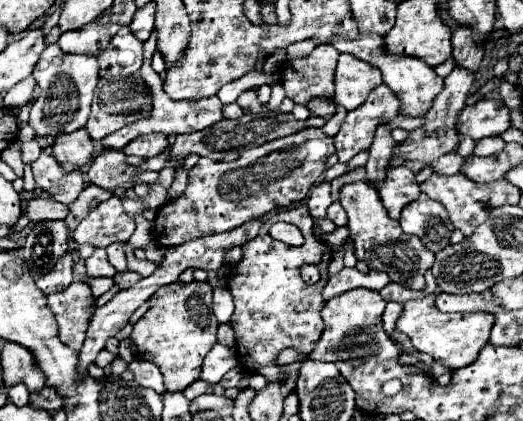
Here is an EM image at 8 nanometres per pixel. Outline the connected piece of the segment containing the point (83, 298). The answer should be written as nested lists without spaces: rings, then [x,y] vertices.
[[[79,260],[73,268],[73,282],[69,288],[49,294],[47,302],[49,308],[57,316],[59,324],[59,338],[69,344],[69,348],[79,350],[83,346],[89,320],[93,316],[95,296],[91,292],[91,286],[87,284],[87,268],[85,262]]]

